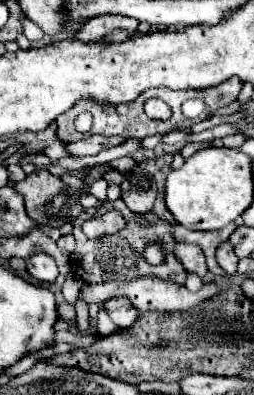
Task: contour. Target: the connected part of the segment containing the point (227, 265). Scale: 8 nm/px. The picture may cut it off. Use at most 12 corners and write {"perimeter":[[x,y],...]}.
{"perimeter":[[228,241],[218,247],[216,261],[226,273],[236,273],[238,257]]}

